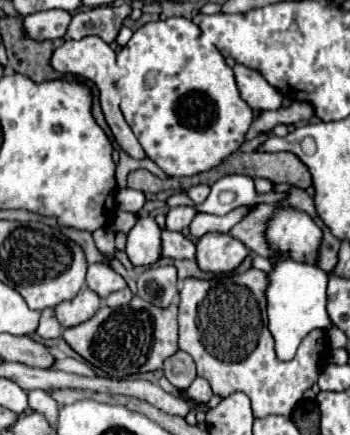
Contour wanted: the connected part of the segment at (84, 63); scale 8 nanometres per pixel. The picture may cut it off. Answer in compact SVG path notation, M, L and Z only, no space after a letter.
M87 36L87 38L81 38L81 40L67 40L61 48L57 48L53 52L53 58L51 58L51 66L61 72L61 74L73 74L73 76L79 76L83 80L89 80L97 86L99 90L99 102L101 102L101 108L103 108L103 114L105 114L105 120L117 140L117 144L131 156L131 158L137 158L137 160L143 160L145 158L145 152L139 144L139 140L135 138L135 134L131 132L129 124L125 122L121 110L119 110L119 94L115 90L115 82L117 82L117 64L115 64L115 52L113 48L103 42L101 38L95 38L95 36Z

